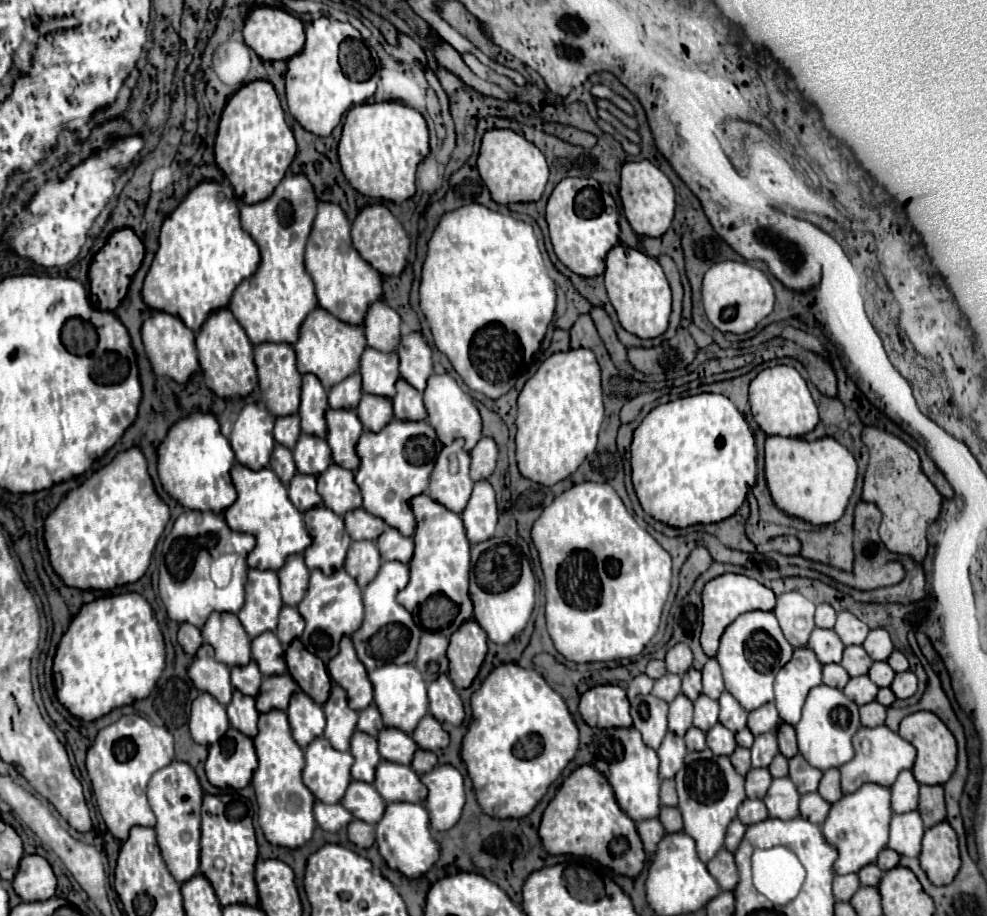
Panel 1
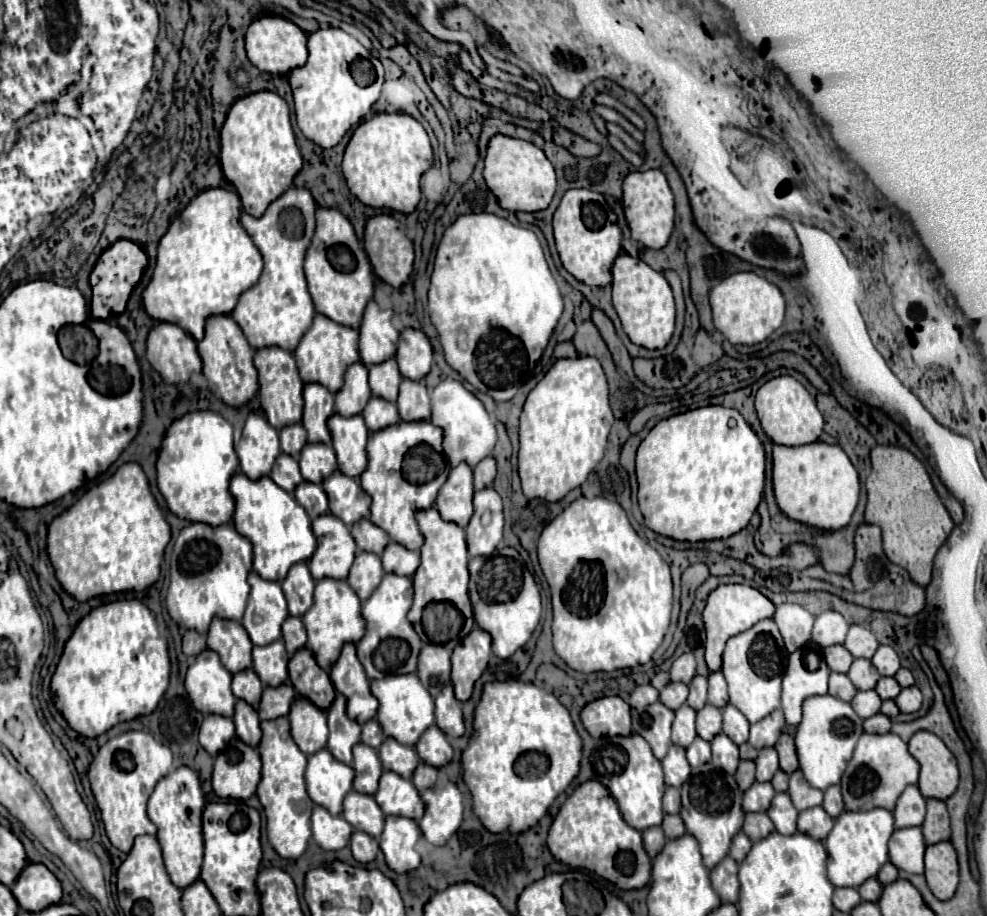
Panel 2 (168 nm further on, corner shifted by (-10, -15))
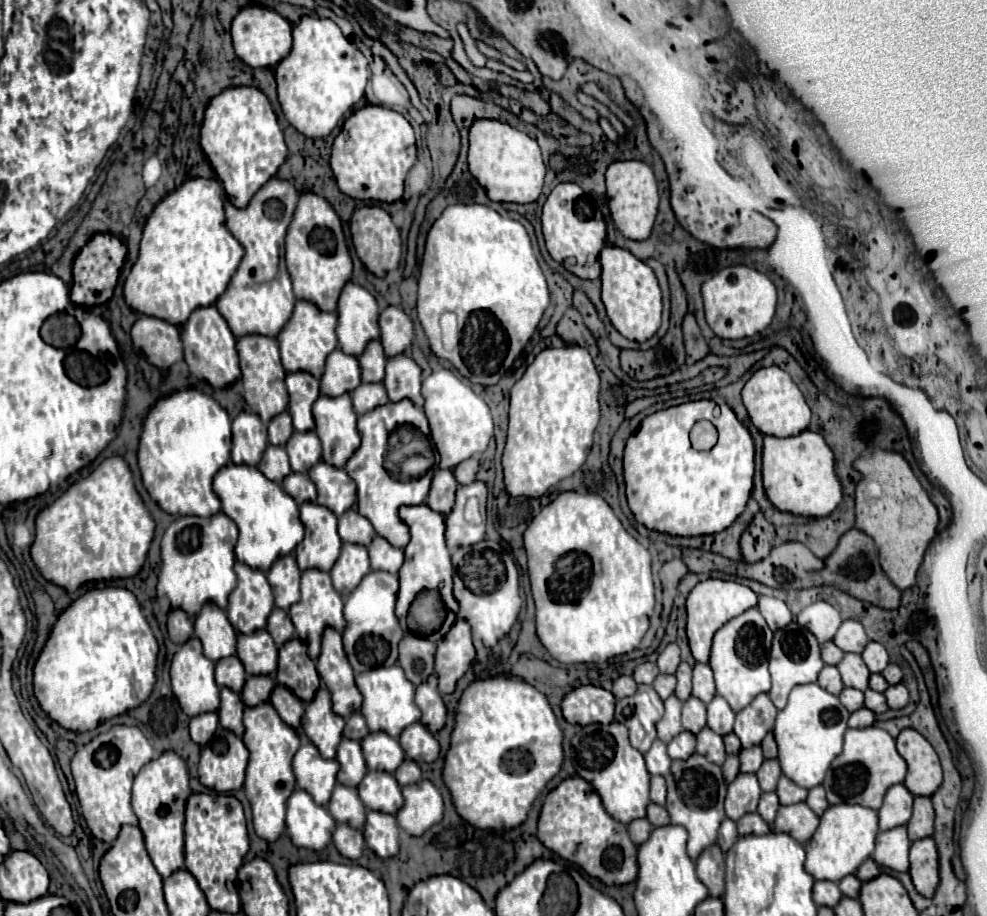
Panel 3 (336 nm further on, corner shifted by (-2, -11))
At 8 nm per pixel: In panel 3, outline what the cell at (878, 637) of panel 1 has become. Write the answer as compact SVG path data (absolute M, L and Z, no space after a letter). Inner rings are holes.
M868 642L868 646L862 652L862 658L864 658L870 672L882 672L890 664L886 648L878 642Z

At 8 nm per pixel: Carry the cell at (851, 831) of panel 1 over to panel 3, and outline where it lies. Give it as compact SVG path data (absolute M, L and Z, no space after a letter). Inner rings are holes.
M838 804L830 806L822 818L816 834L804 844L806 850L806 866L808 872L816 880L830 880L830 882L840 882L844 876L854 874L856 868L864 860L870 858L874 852L874 840L878 834L878 814L872 808L864 806L850 806L850 804Z

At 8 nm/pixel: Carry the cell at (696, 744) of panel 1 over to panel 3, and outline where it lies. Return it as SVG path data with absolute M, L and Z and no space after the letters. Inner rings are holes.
M680 732L670 744L668 744L668 756L672 760L686 760L696 752L696 736L692 732Z

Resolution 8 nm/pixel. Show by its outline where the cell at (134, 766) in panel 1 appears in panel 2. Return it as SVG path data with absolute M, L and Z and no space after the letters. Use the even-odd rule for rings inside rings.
M128 730L120 736L114 736L98 750L94 760L90 762L88 780L100 808L106 836L110 838L112 846L128 854L136 836L156 834L156 826L146 816L146 802L156 782L170 772L170 766L170 748L142 730Z

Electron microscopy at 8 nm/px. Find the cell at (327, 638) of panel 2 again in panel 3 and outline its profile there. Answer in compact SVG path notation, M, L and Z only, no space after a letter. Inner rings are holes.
M308 570L302 572L302 580L300 580L300 592L302 598L290 606L288 614L296 626L296 636L308 646L308 656L316 662L320 656L320 644L322 644L322 632L324 628L334 628L338 632L344 632L346 628L346 620L342 616L342 596L336 592L336 588L332 586L332 578L328 572L320 572L320 570Z

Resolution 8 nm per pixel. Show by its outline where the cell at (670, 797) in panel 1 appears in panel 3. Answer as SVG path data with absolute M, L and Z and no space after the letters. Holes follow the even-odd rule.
M662 776L650 778L650 800L654 804L660 804L660 806L666 804L666 782Z

